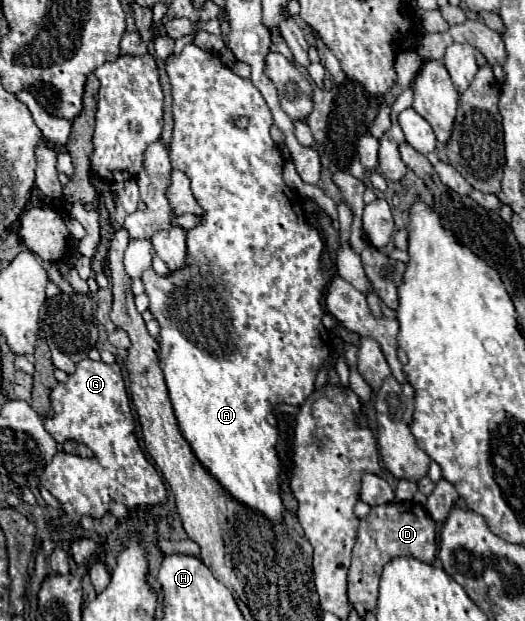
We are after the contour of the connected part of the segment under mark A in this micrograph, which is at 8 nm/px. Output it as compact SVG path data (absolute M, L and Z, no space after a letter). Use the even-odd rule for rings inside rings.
M187 43L181 53L169 55L165 69L171 79L175 119L169 159L173 169L189 177L193 195L205 213L201 225L187 231L187 267L183 271L169 277L159 277L153 269L143 273L149 309L161 325L159 367L167 381L179 431L201 465L237 503L281 523L285 507L279 497L281 463L275 449L279 431L271 409L273 403L301 405L313 393L317 371L329 359L329 333L319 319L327 313L325 279L319 267L323 239L305 221L303 199L283 181L283 157L269 135L273 117L257 87L225 67L217 53L203 51L193 43ZM237 115L249 117L245 129L235 125ZM195 261L231 261L231 273L227 269L221 275L219 271L203 273L195 269ZM231 307L241 309L239 335L233 327Z

